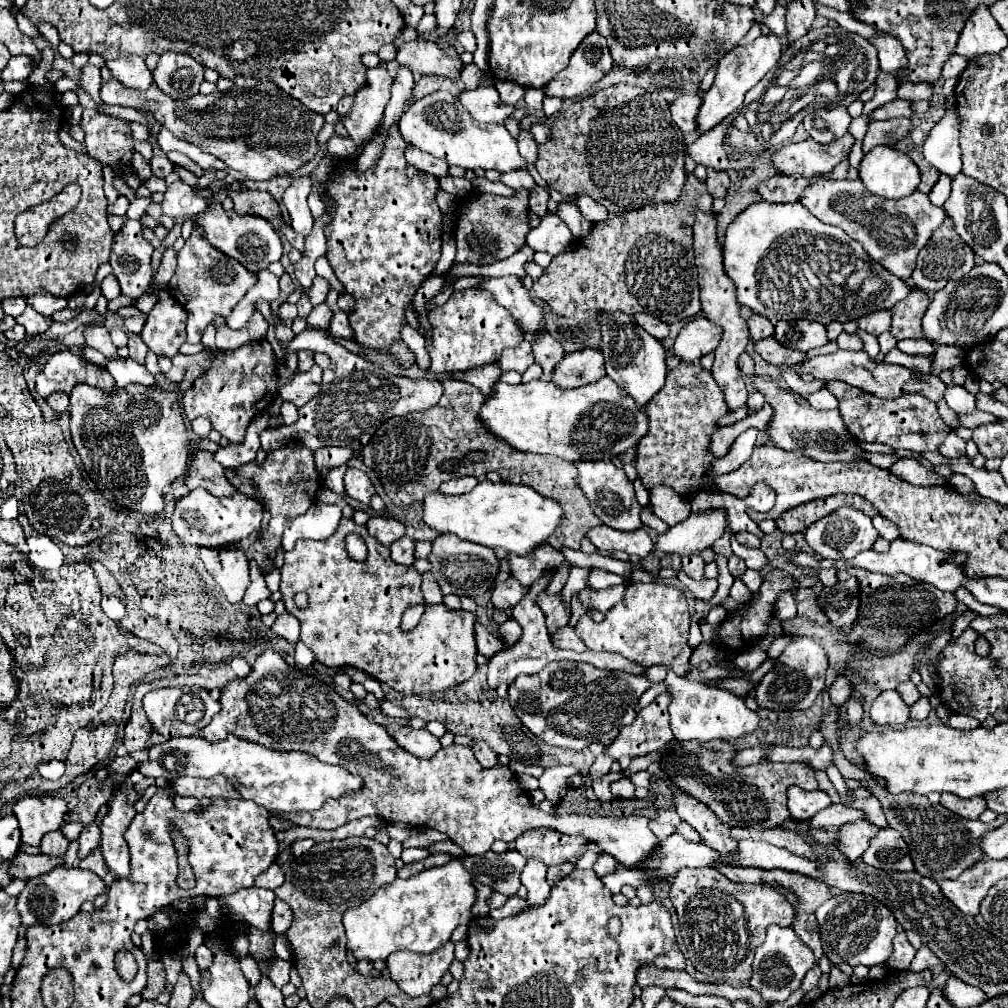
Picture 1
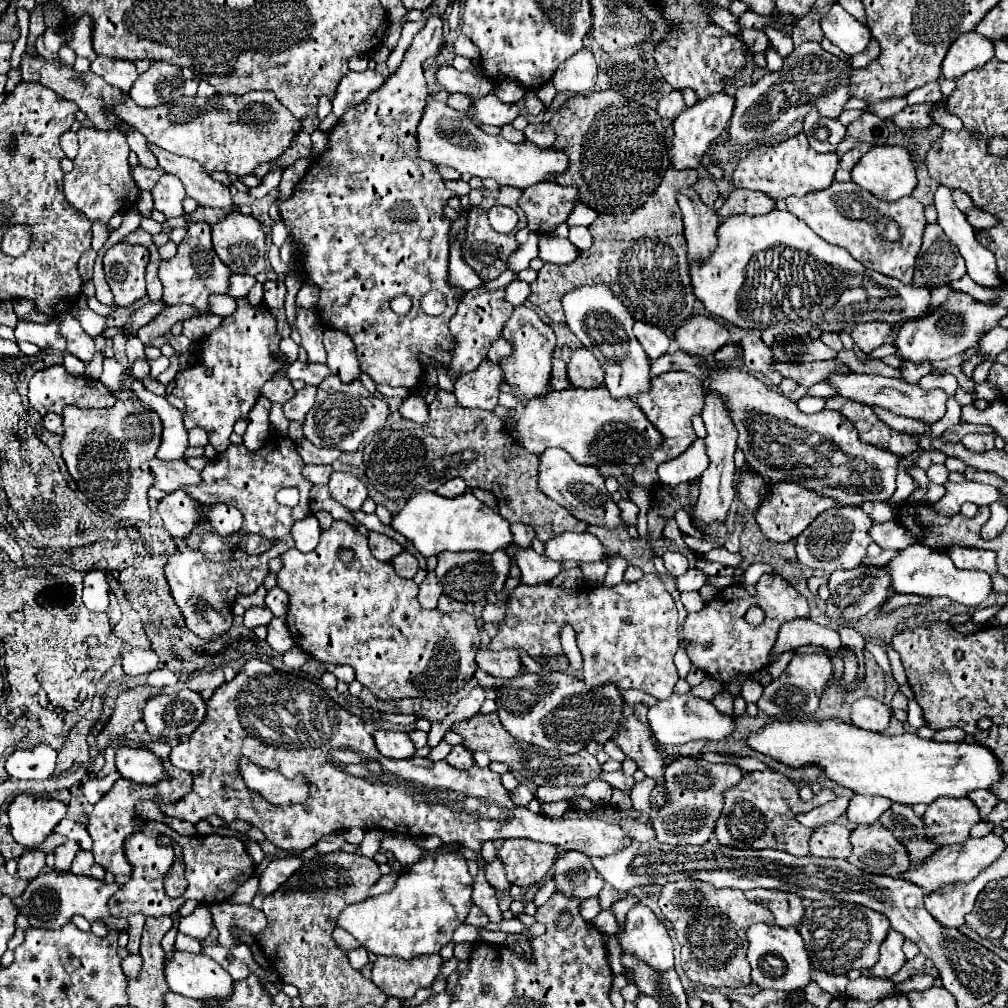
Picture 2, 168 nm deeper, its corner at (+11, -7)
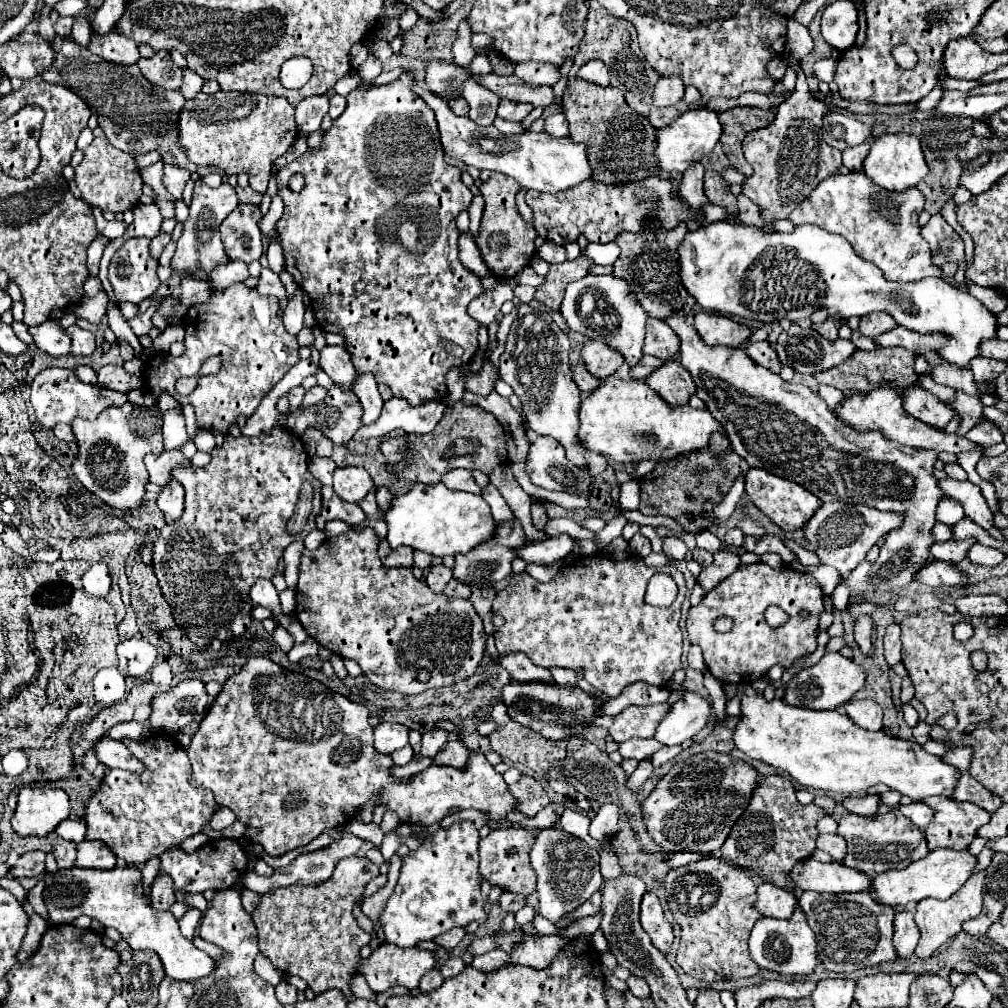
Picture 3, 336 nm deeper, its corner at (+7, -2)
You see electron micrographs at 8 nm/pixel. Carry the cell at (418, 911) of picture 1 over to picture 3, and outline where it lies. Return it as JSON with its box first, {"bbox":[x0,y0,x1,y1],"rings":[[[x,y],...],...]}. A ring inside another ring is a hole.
{"bbox":[380,822,487,948],"rings":[[[454,822],[428,836],[420,848],[410,850],[402,860],[402,870],[394,894],[380,916],[386,942],[400,948],[412,948],[420,940],[432,940],[456,926],[484,923],[487,914],[480,896],[478,874],[478,828],[474,822]]]}

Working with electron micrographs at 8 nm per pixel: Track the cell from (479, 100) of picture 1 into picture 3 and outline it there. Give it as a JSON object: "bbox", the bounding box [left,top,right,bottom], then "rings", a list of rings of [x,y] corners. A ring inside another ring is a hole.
{"bbox":[498,100,534,122],"rings":[[[500,100],[498,106],[498,116],[504,120],[512,120],[512,122],[522,122],[530,112],[534,110],[534,106],[524,104],[524,102],[512,102],[512,100]]]}

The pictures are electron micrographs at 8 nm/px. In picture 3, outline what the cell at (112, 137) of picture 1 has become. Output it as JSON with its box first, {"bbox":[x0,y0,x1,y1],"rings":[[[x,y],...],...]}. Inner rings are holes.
{"bbox":[74,136,144,212],"rings":[[[104,136],[94,138],[94,142],[84,150],[84,160],[80,166],[76,166],[74,182],[82,192],[82,200],[110,212],[124,212],[134,208],[142,196],[142,184],[144,184],[134,158],[110,146],[110,142],[106,142]]]}

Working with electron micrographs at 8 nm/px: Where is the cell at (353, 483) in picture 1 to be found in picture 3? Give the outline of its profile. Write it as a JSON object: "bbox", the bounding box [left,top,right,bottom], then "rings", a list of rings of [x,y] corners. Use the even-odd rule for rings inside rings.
{"bbox":[334,466,374,502],"rings":[[[346,466],[346,468],[334,470],[334,490],[346,502],[362,500],[372,488],[374,488],[374,482],[364,468]]]}

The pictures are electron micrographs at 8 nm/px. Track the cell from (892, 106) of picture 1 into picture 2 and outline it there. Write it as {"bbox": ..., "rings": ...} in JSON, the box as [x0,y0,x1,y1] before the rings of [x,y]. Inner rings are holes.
{"bbox":[892,103,932,129],"rings":[[[930,103],[908,105],[908,107],[904,107],[900,113],[896,113],[892,117],[892,123],[902,127],[902,129],[924,129],[924,127],[932,125],[930,107],[932,107]]]}

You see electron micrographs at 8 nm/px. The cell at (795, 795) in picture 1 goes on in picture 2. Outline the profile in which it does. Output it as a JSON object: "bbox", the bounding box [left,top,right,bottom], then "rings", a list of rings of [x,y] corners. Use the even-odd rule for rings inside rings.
{"bbox":[798,797,848,829],"rings":[[[838,797],[834,801],[828,801],[808,813],[804,813],[804,815],[798,815],[798,823],[802,823],[804,827],[810,827],[810,829],[816,829],[816,827],[832,823],[834,819],[844,815],[846,807],[848,807],[848,797]]]}

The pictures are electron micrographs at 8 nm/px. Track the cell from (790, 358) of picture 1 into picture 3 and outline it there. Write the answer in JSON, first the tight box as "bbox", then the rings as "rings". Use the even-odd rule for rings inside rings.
{"bbox":[814,348,918,392],"rings":[[[878,348],[874,352],[862,352],[856,350],[854,356],[850,356],[846,362],[840,366],[834,366],[832,370],[820,372],[814,378],[820,384],[830,384],[838,390],[860,390],[860,392],[870,392],[874,388],[880,388],[882,382],[890,382],[890,388],[894,386],[914,386],[918,382],[918,372],[914,370],[914,360],[916,354],[912,350],[902,350],[902,348]]]}

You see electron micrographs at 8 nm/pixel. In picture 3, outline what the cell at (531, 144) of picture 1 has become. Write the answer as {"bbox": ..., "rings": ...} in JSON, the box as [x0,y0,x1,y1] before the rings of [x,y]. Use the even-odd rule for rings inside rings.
{"bbox":[494,118,524,134],"rings":[[[496,118],[496,120],[494,120],[494,126],[496,126],[502,134],[522,134],[522,132],[524,132],[524,128],[522,128],[518,122],[502,120],[502,118]]]}

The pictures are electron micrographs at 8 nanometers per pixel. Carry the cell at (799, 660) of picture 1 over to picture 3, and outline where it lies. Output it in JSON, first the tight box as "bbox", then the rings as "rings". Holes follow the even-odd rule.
{"bbox":[784,652,866,710],"rings":[[[826,652],[818,664],[800,670],[790,680],[790,684],[786,686],[784,702],[810,710],[834,710],[836,706],[848,702],[858,690],[862,690],[864,682],[866,682],[866,672],[862,666],[858,666],[850,658],[844,658],[840,652]]]}

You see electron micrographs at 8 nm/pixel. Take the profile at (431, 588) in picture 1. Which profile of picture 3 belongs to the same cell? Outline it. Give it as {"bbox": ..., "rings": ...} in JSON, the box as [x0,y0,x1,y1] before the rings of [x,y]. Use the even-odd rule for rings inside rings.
{"bbox":[426,566,452,594],"rings":[[[432,566],[428,576],[426,576],[426,582],[428,582],[432,592],[440,594],[450,578],[452,578],[452,570],[450,568],[446,568],[446,566]]]}

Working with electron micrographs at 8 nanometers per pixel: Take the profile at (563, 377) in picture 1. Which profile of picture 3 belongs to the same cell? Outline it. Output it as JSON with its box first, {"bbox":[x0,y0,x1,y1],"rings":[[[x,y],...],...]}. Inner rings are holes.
{"bbox":[582,340,624,380],"rings":[[[586,340],[582,348],[582,360],[588,372],[600,380],[612,376],[624,364],[622,354],[610,350],[610,346],[606,346],[606,342],[602,340]]]}

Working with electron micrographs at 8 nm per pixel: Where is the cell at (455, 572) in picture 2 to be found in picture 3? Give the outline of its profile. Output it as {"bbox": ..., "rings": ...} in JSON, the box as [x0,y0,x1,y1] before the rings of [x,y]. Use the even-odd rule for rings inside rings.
{"bbox":[454,518,526,586],"rings":[[[518,518],[506,520],[496,524],[498,526],[498,534],[494,534],[494,538],[490,538],[490,542],[484,542],[482,546],[476,546],[474,550],[470,550],[468,554],[458,554],[456,556],[456,564],[454,564],[454,578],[458,578],[460,582],[466,582],[468,586],[492,586],[494,582],[502,582],[512,574],[512,560],[516,558],[516,550],[526,542],[522,524],[518,522]]]}

